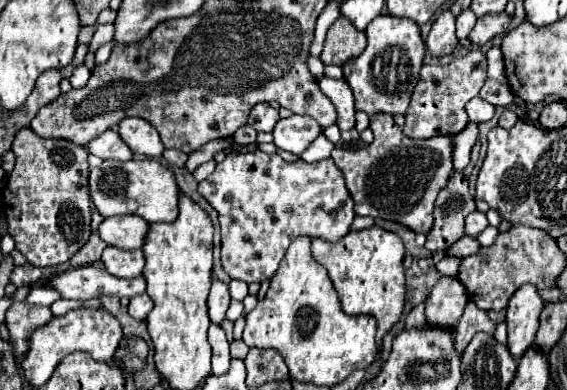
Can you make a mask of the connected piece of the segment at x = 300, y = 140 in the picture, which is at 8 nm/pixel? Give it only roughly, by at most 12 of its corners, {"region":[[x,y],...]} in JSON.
{"region":[[289,116],[273,130],[277,148],[301,154],[321,132],[309,116]]}

